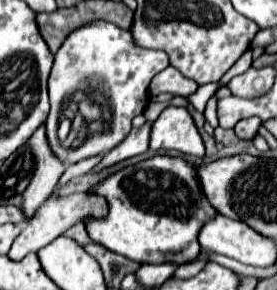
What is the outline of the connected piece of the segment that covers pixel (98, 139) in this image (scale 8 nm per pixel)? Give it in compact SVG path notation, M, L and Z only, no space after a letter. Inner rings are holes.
M95 21L91 25L85 25L83 29L77 29L73 31L65 43L61 45L61 49L55 53L55 63L53 63L53 69L51 69L51 75L49 75L49 101L51 101L51 113L49 113L49 119L45 123L47 127L47 141L49 141L49 147L53 149L55 157L59 157L65 165L73 165L81 159L87 159L87 157L95 157L95 155L101 155L101 153L109 153L113 147L117 147L131 131L131 121L135 115L143 113L143 109L147 107L149 103L149 83L151 79L163 71L165 67L169 67L169 57L167 53L163 51L151 51L151 49L141 49L137 45L133 45L133 39L131 39L131 33L129 31L123 31L119 29L117 25L113 23L105 23L105 21ZM87 87L91 89L101 89L107 97L107 105L111 107L111 129L108 133L93 133L87 137L87 141L79 147L79 149L65 149L61 143L59 143L59 137L57 137L57 129L59 129L59 117L65 109L65 101L69 101L77 91L85 91Z

